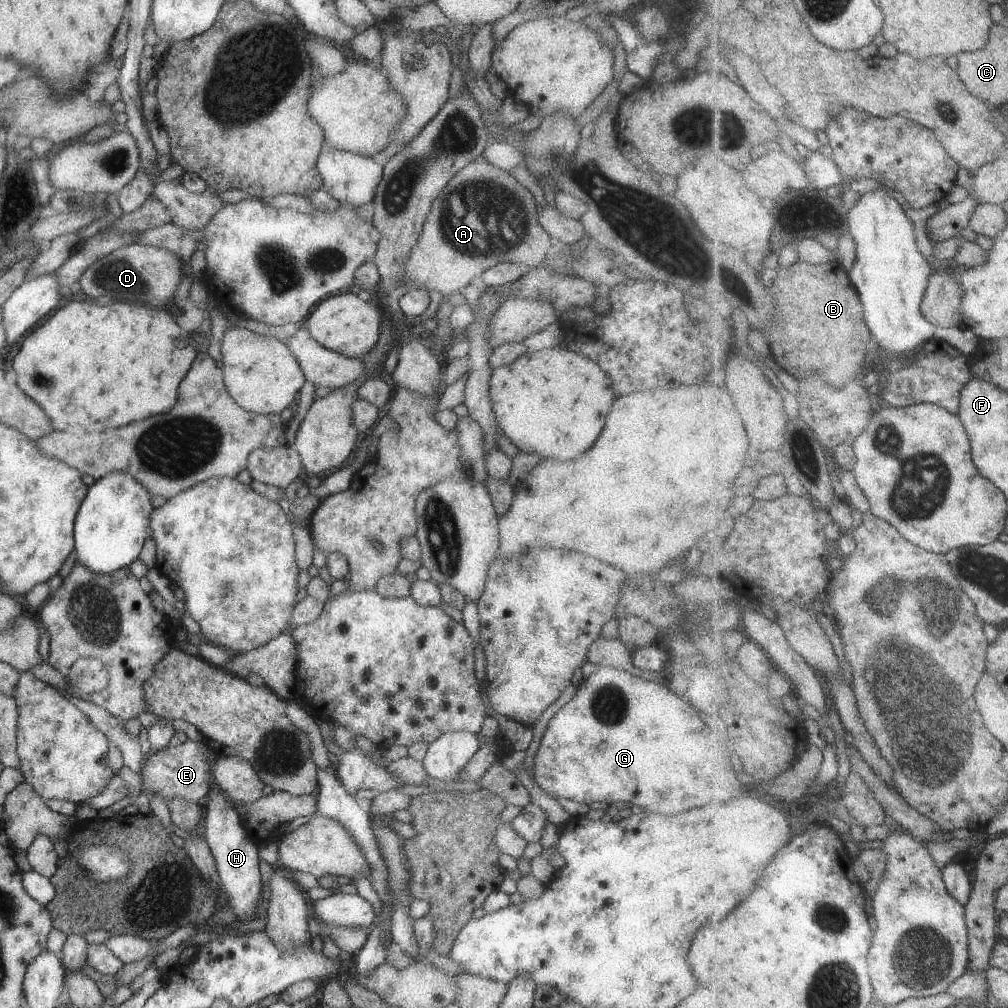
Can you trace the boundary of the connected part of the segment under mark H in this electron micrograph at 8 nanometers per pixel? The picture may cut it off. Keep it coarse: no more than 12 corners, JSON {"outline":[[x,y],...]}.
{"outline":[[212,777],[205,841],[234,915],[261,892],[257,847]]}

